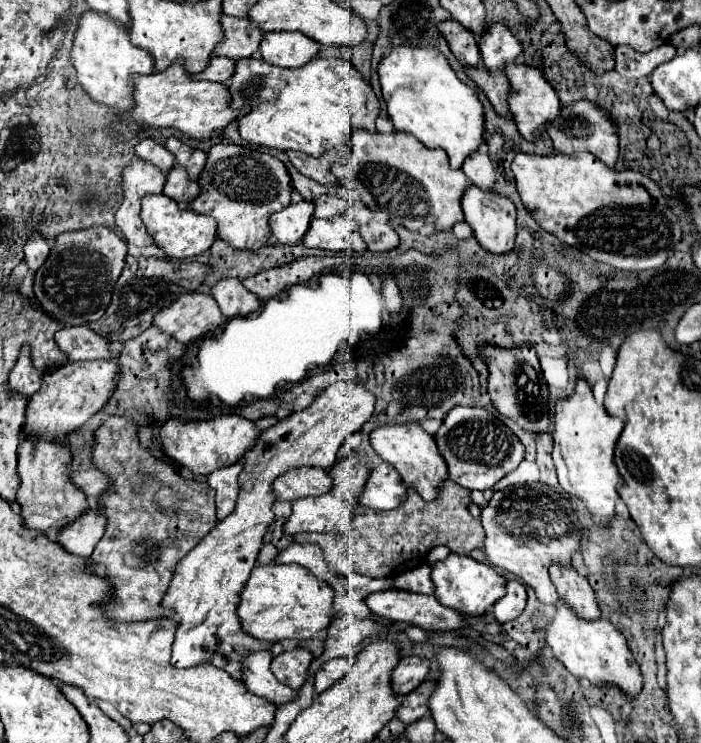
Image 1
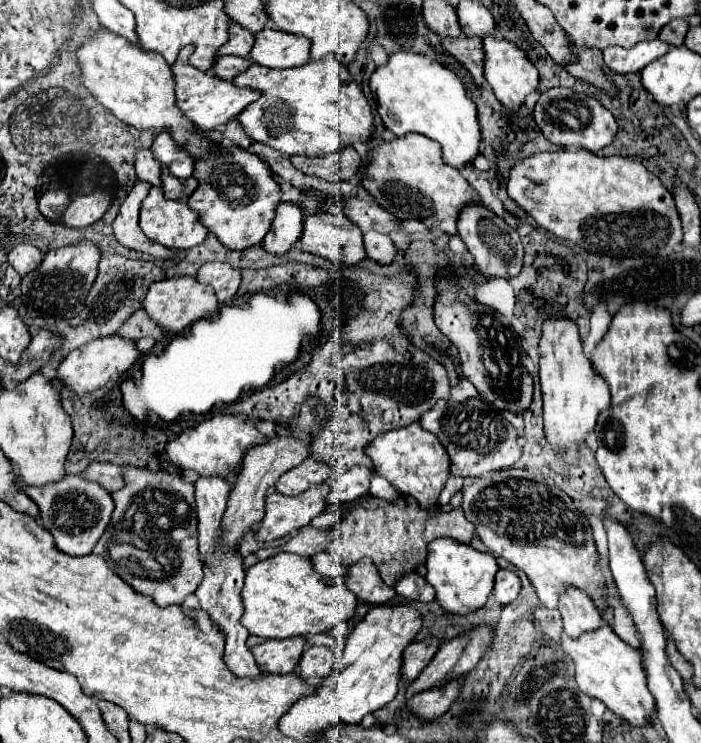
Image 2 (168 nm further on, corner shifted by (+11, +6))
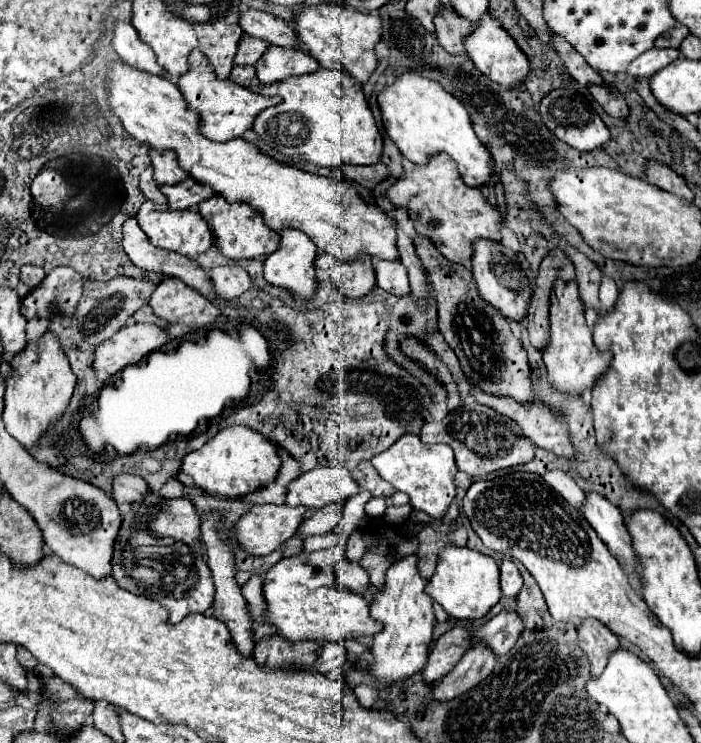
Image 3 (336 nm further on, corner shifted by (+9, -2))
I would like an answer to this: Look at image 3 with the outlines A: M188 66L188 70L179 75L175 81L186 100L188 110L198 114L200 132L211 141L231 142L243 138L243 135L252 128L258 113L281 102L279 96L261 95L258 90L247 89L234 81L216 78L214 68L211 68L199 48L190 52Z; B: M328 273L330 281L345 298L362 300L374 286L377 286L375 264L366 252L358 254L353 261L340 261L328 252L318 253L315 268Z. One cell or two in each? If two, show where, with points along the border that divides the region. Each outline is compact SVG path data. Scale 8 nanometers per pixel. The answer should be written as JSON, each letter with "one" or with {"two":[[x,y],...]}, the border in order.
{"A":"one","B":"one"}

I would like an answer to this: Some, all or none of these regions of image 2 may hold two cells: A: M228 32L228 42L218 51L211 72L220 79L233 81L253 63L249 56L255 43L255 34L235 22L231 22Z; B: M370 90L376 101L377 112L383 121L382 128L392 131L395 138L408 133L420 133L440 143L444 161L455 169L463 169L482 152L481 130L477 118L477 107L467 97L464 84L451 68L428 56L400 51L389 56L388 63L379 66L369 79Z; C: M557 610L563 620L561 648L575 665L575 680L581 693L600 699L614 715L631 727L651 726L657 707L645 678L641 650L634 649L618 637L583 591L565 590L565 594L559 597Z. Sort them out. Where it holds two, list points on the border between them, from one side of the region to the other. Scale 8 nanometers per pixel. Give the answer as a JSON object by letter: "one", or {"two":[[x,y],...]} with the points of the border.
{"A":{"two":[[217,56],[231,54],[248,58]]},"B":"one","C":{"two":[[606,624],[594,630],[583,632],[578,637],[570,637],[563,634]]}}

